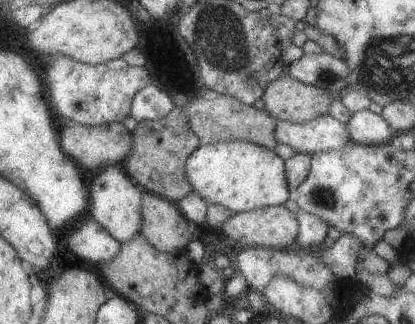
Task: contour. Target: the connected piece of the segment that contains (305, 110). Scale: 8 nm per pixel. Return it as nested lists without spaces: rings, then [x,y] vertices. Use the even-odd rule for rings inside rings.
[[[282,73],[262,95],[264,110],[276,120],[304,124],[326,116],[333,96],[331,92],[297,81]]]

